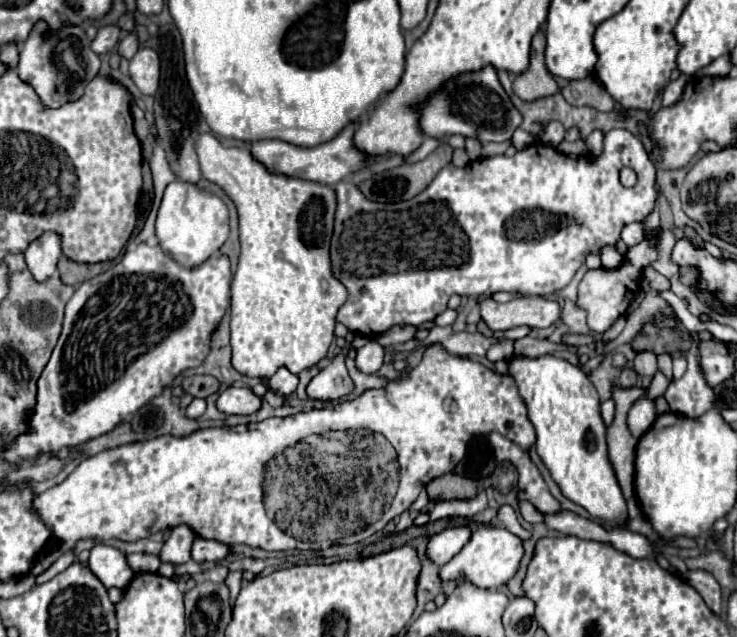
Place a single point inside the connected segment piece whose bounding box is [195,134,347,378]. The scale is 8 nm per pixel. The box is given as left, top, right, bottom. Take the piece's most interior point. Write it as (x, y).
(284, 300)

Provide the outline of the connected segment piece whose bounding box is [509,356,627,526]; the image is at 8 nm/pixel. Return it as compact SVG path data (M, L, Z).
M541 356L535 360L515 358L509 364L509 372L519 386L519 394L529 410L529 420L535 426L537 454L561 492L583 506L591 516L607 520L609 526L623 526L627 520L627 506L607 456L605 424L599 414L595 386L577 366L555 356Z

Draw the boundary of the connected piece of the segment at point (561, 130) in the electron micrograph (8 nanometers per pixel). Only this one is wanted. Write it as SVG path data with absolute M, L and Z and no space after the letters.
M553 122L553 124L549 124L549 126L545 128L545 136L543 136L541 140L543 140L547 146L557 148L557 144L563 140L563 136L565 136L565 126L559 124L559 122Z

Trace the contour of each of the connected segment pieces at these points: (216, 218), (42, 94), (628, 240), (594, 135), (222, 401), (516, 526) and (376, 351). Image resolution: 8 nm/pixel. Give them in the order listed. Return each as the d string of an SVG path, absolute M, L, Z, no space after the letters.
M173 180L165 188L155 228L163 252L167 252L167 256L183 264L185 268L193 268L195 264L201 264L203 260L213 256L227 240L229 210L219 196L207 192L205 188L183 180Z
M39 22L31 36L21 44L21 58L17 66L19 78L29 84L45 108L61 108L71 100L79 100L89 80L99 74L99 56L91 50L91 42L77 26L67 26L49 38L43 38L45 24Z
M633 222L633 224L623 226L623 230L621 230L621 240L623 240L627 246L639 244L639 240L643 240L643 224Z
M593 130L585 142L593 156L601 156L601 152L603 152L603 132L601 130Z
M229 386L217 398L217 408L225 414L253 414L261 408L261 398L251 392L251 388Z
M503 505L499 508L498 522L521 540L529 539L532 535L530 531L522 528L518 522L516 512L509 505Z
M369 340L369 344L357 350L357 368L365 374L375 374L383 366L383 354L385 350L375 340Z

